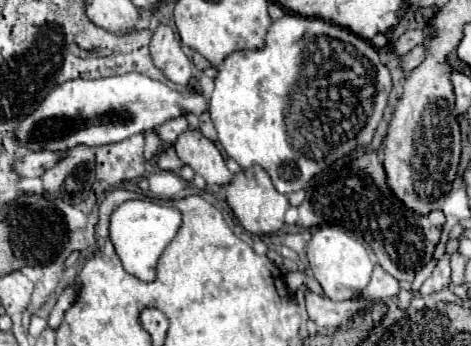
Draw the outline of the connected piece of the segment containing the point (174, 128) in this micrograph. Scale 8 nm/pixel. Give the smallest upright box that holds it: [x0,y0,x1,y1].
[156,116,188,146]

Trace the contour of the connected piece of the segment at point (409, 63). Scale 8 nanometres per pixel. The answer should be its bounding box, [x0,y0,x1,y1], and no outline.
[400,46,424,72]

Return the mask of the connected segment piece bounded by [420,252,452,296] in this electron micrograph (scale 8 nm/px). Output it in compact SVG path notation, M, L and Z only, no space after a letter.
M446 252L446 254L438 260L432 276L426 278L426 282L424 282L422 288L420 288L420 294L422 294L422 296L432 294L432 292L438 292L438 290L442 290L444 286L450 284L450 256L452 256L452 254Z

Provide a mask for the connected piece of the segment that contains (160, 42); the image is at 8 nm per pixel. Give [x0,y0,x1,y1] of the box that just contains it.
[150,24,192,86]

